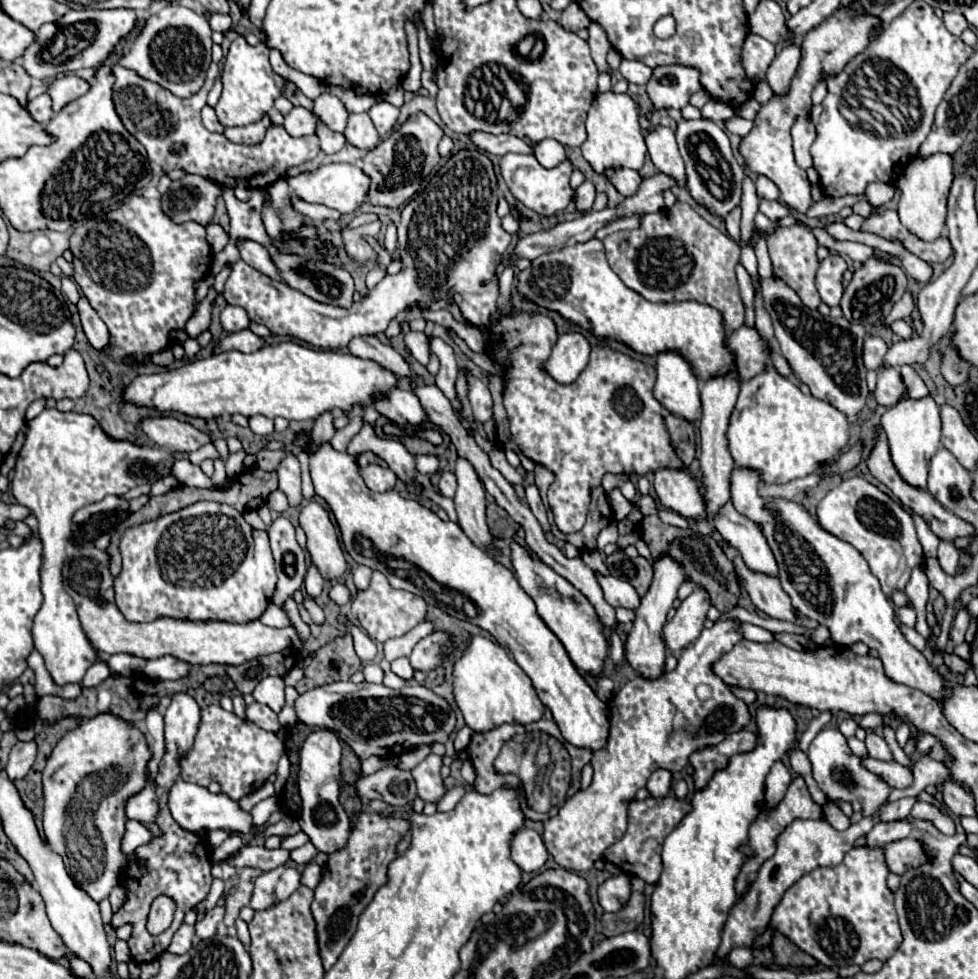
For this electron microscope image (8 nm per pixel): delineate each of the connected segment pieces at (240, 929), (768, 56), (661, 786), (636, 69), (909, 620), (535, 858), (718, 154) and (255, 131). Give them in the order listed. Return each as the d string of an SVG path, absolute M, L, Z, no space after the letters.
M237 919L237 921L235 921L235 927L237 927L237 939L245 945L245 949L249 949L249 945L251 945L251 937L249 937L247 923L245 923L243 919Z
M749 33L745 43L743 43L741 57L743 57L741 63L743 63L745 75L757 85L767 75L767 69L769 69L773 57L775 57L775 47L767 39L763 41L759 35Z
M657 769L651 773L649 781L647 781L647 791L653 795L653 797L665 797L671 789L671 773L665 771L665 769Z
M623 59L619 69L621 69L621 75L629 83L635 83L635 85L647 85L649 79L653 77L653 69L647 67L645 63L639 63L639 61L627 61L627 59Z
M899 607L899 609L895 609L895 615L903 625L907 625L907 627L915 625L915 611L911 607Z
M523 827L519 835L515 835L511 843L511 859L525 871L525 873L539 873L549 859L549 853L541 841L541 835L529 827Z
M667 109L669 117L677 121L677 145L687 167L687 189L693 199L703 199L711 203L711 213L725 217L741 199L741 179L745 175L743 167L735 161L727 135L709 119L685 121L681 111Z
M265 113L259 121L251 123L251 125L243 125L243 127L229 127L225 129L227 139L231 139L233 143L259 143L259 139L263 139L263 131L267 131L269 127L269 115Z

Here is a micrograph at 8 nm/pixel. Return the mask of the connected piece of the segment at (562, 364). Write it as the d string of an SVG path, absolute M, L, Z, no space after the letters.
M563 333L559 335L551 357L547 359L545 367L547 373L559 383L571 383L577 379L579 371L589 361L591 345L581 333Z

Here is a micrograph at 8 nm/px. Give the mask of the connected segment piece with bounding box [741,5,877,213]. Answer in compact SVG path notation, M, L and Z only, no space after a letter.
M855 5L843 11L835 11L827 21L817 25L813 31L809 31L803 37L801 43L801 61L799 69L793 77L791 91L785 97L775 95L767 105L761 105L761 111L755 117L755 127L753 131L741 139L741 155L745 163L749 165L751 171L761 173L769 177L781 191L781 201L797 211L797 213L807 213L809 207L815 205L813 195L811 195L811 183L807 179L807 173L795 163L793 157L793 147L791 147L791 135L789 129L795 123L795 117L799 115L809 115L811 111L811 91L817 85L819 77L825 73L835 75L835 71L841 71L849 59L853 59L857 53L861 53L867 43L871 41L875 33L877 19L865 15L859 11Z

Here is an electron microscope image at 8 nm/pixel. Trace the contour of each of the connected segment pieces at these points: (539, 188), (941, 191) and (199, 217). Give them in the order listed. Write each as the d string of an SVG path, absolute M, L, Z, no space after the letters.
M507 153L501 157L499 161L501 167L501 175L507 183L507 187L511 189L513 197L519 199L525 207L533 209L539 215L551 217L559 211L565 211L567 205L573 201L573 189L569 185L569 177L573 173L573 163L569 159L565 159L563 163L559 163L553 169L545 169L533 155L523 155L523 153Z
M935 153L929 157L915 157L905 173L897 179L897 189L901 189L899 199L899 219L901 223L921 239L937 239L945 231L945 215L947 215L947 195L953 183L953 157L947 153Z
M185 175L179 181L173 181L169 191L161 197L163 209L177 223L197 221L207 225L213 217L217 197L221 197L223 189L213 179L201 175Z

